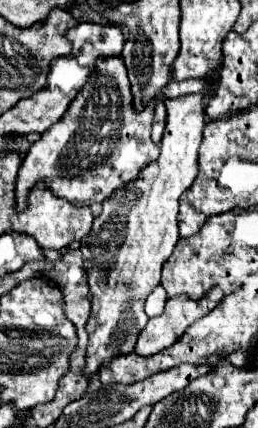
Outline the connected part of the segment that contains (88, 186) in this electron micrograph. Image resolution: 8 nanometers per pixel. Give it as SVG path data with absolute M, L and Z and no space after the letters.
M119 55L97 59L95 71L91 73L91 81L87 81L87 85L73 99L71 107L67 109L67 115L63 115L63 119L55 123L55 127L43 131L41 139L31 145L27 157L23 159L17 175L17 207L25 209L25 199L37 181L45 181L55 195L67 199L77 207L103 203L107 195L111 195L111 191L133 181L139 175L139 171L157 157L159 147L151 141L151 119L153 107L145 107L143 113L135 113L133 109L133 95L123 59Z

